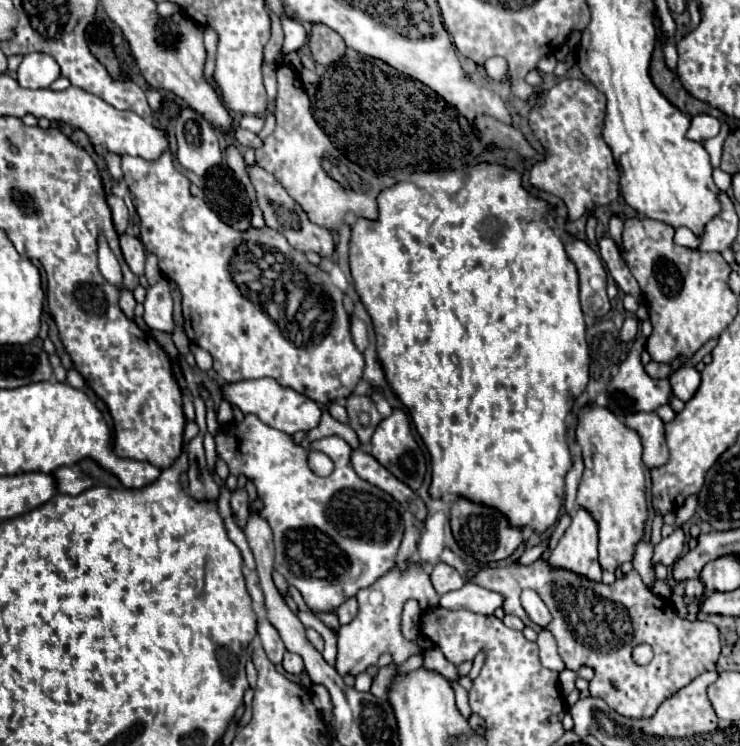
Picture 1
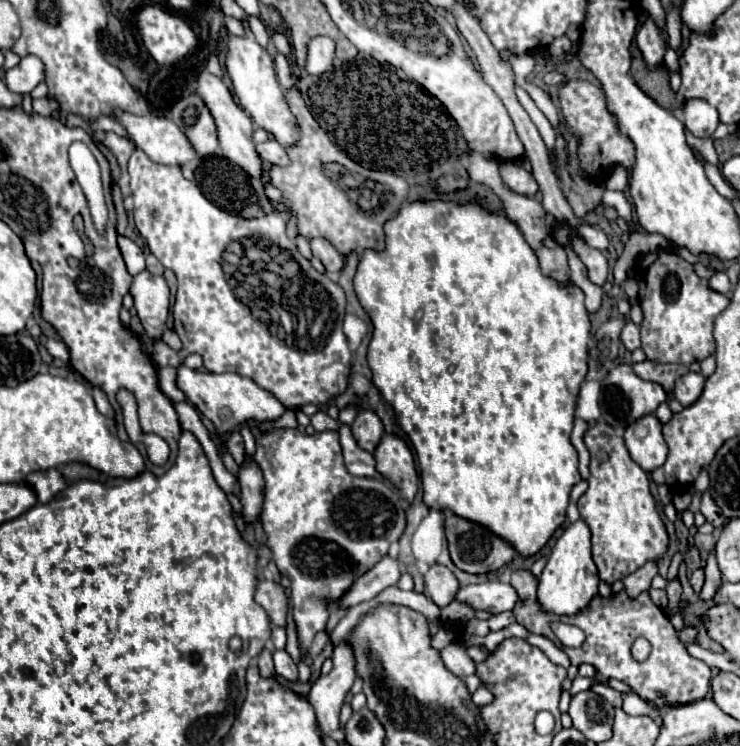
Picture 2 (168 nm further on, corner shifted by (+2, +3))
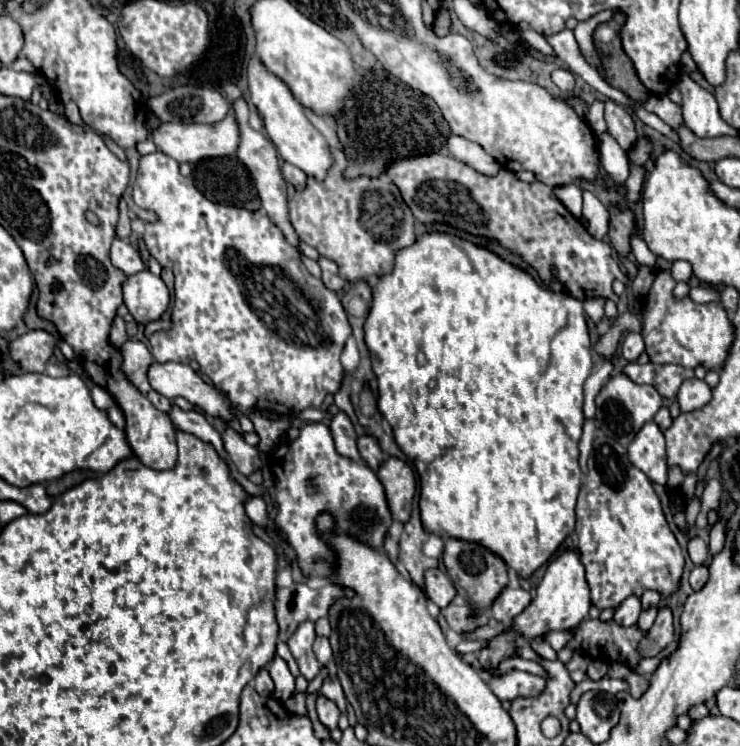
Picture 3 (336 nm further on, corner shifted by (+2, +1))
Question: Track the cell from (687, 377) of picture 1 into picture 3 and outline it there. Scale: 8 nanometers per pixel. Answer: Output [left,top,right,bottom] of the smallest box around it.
[678,378,712,412]

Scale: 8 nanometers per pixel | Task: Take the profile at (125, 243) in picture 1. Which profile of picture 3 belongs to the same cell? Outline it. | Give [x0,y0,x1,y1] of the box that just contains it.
[112,238,144,276]

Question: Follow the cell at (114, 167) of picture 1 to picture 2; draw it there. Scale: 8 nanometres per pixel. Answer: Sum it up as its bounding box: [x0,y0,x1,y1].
[102,132,134,164]

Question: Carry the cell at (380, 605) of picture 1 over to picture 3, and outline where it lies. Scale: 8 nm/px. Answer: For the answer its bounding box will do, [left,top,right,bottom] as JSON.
[316,696,340,730]

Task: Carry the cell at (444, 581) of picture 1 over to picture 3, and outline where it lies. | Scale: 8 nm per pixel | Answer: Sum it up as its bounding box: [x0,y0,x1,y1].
[424,568,456,608]

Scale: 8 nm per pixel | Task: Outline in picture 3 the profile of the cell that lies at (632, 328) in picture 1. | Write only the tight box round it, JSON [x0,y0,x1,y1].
[622,332,644,362]

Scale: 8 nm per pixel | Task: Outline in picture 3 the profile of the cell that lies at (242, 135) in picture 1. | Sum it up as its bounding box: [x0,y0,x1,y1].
[282,164,308,190]

